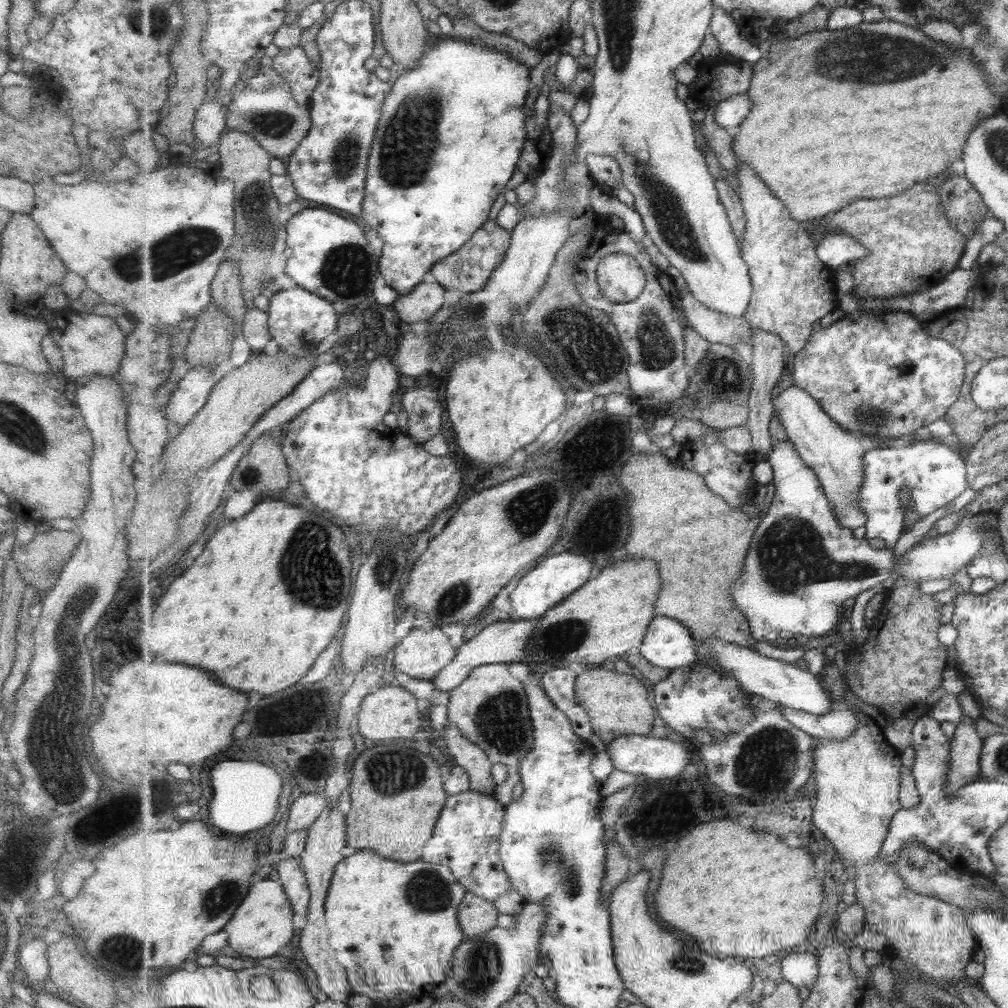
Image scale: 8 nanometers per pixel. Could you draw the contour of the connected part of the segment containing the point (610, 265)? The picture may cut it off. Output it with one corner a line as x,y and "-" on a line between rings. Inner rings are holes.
626,253
608,255
598,263
597,272
601,290
615,304
637,300
647,287
641,264

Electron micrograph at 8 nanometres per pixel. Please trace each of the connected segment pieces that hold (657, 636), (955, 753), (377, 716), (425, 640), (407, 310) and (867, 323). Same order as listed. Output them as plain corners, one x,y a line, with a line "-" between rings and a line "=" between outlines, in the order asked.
661,615
653,619
638,651
654,665
675,671
698,662
700,644
686,624
=
961,715
959,724
953,725
953,734
949,736
949,768
946,776
947,789
945,796
953,796
955,790
979,779
978,762
982,740
967,715
=
385,685
363,699
358,714
358,728
361,736
377,740
409,739
424,731
428,721
427,709
422,700
415,698
404,686
=
441,626
430,629
413,627
395,646
394,653
395,670
419,680
431,681
454,662
458,648
451,644
=
425,282
415,287
411,294
397,296
394,307
400,319
413,327
433,319
445,304
445,287
440,283
=
883,309
881,313
873,311
860,311
851,315
846,315
842,319
834,322
825,328
818,328
812,334
812,338
805,345
803,351
795,354
792,358
792,376
794,386
809,392
815,400
833,417
845,430
855,433
859,436
879,435
881,438
899,438
899,436
909,436
913,432
919,432
921,428
929,426
936,420
944,418
948,412
948,408
956,402
956,398
960,395
960,389
964,383
964,367
966,361
962,353
954,345
949,344
944,338
932,336
927,331
927,323
917,320
911,313
905,312
888,312

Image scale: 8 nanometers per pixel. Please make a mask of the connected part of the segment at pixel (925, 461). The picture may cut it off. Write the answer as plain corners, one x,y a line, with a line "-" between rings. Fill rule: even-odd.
931,434
912,444
901,443
897,446
874,448
865,457
866,475
861,489
861,508
868,514
864,538
881,538
886,548
895,548
899,536
905,530
906,512
915,509
920,515
927,516
937,508
951,504
968,482
965,482
963,460
951,452
952,447
-
907,491
912,496
910,506
904,506
900,494

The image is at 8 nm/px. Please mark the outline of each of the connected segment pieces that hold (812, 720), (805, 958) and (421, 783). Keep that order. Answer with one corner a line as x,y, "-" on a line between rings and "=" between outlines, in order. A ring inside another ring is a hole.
784,707
783,714
796,728
819,742
845,741
859,729
859,717
850,710
834,709
827,714
815,715
=
801,948
801,954
793,954
791,951
791,956
783,962
783,972
785,972
784,980
791,982
798,989
815,986
820,973
820,960
816,948
812,948
808,953
=
389,744
389,746
375,746
371,750
363,751
363,754
355,761
353,780
350,780
349,792
352,797
352,808
347,814
348,846
359,851
361,849
375,849
381,856
388,857
391,860
401,861
402,863
421,860
427,843
433,838
437,821
440,818
441,812
444,811
445,804
448,800
448,792
446,791
444,781
441,780
441,766
431,756
427,756
427,754
423,754
423,752
419,752
415,748
407,748
407,746
403,748
403,746
393,746
393,744

